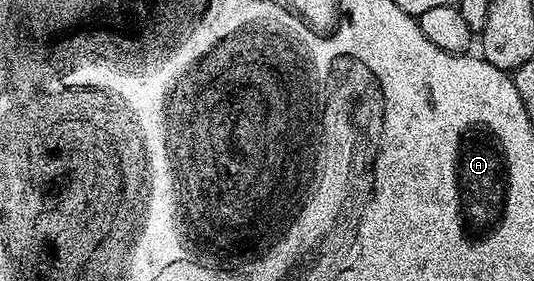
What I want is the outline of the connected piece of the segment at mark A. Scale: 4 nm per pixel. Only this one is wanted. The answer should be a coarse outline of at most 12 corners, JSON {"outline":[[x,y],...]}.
{"outline":[[486,122],[456,140],[452,181],[470,246],[504,224],[511,171]]}

